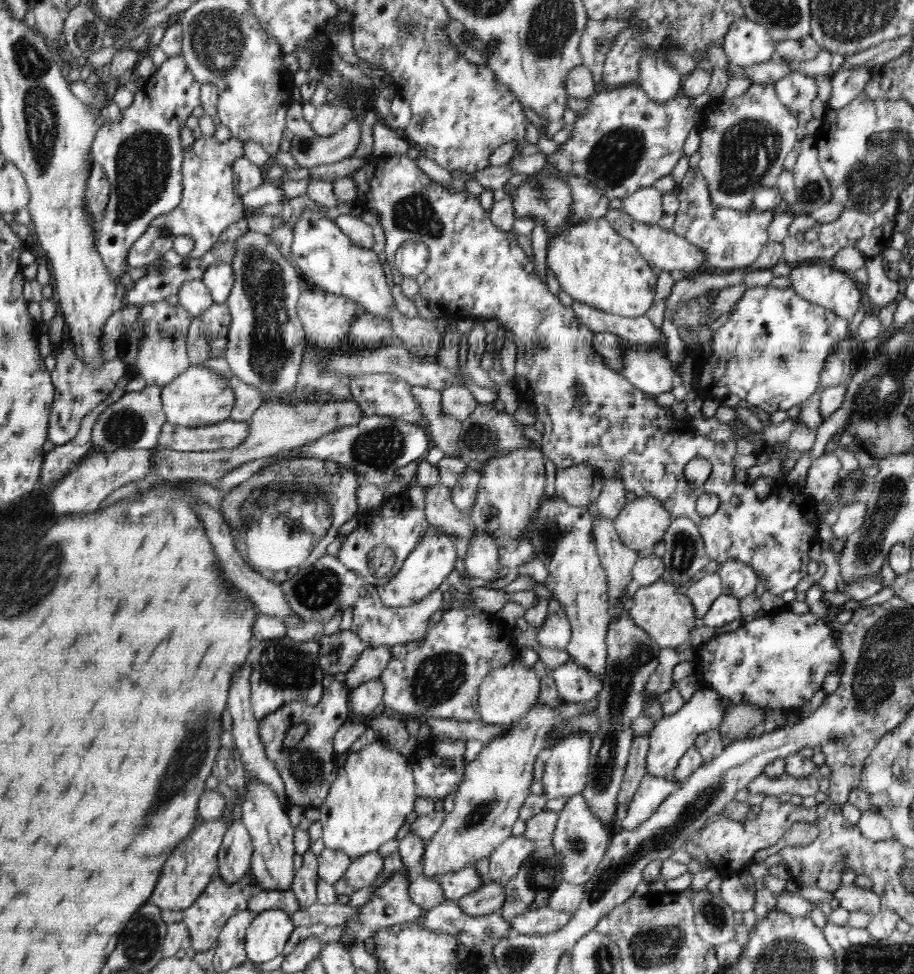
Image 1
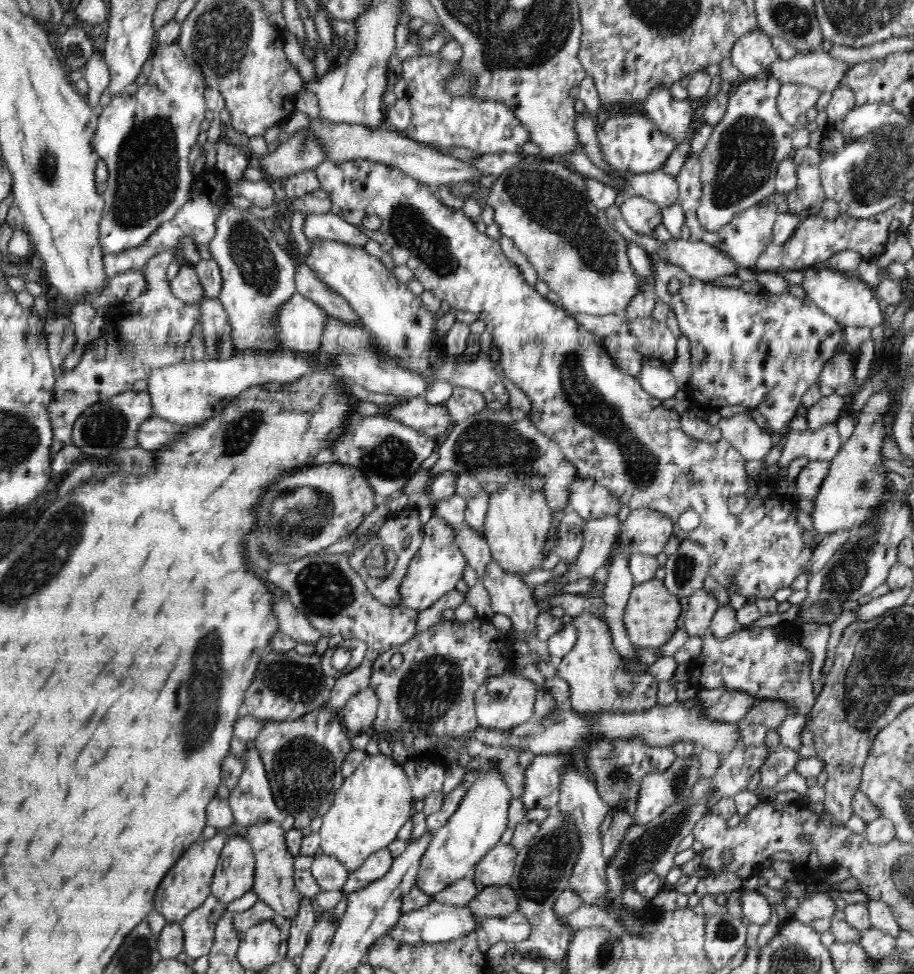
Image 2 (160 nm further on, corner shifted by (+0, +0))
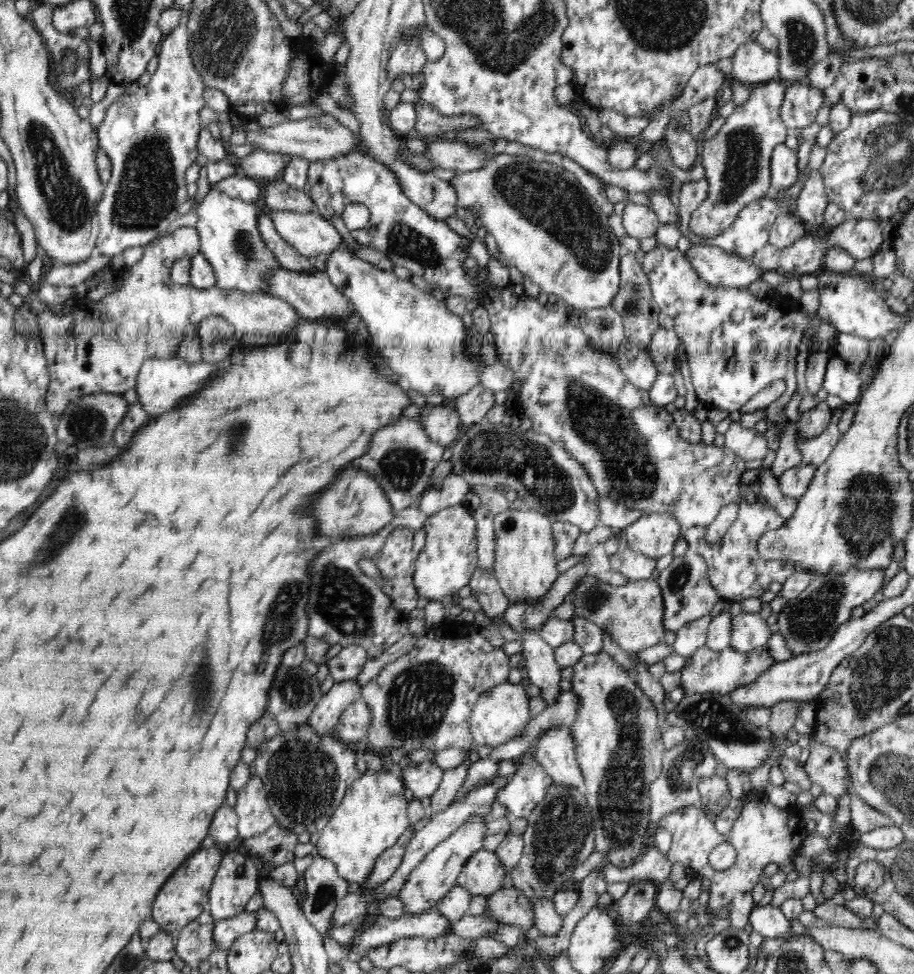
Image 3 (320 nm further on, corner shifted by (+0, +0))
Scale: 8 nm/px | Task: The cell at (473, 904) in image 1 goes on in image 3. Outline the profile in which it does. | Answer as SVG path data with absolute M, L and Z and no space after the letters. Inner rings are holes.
M504 886L487 897L491 918L504 924L513 924L524 930L534 926L534 907L530 899L513 886Z

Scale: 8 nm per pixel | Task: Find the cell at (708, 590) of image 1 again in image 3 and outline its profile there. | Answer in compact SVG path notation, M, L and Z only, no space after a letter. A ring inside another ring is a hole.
M706 614L680 628L680 631L676 633L676 640L674 640L673 653L688 658L705 646L710 621L710 614Z

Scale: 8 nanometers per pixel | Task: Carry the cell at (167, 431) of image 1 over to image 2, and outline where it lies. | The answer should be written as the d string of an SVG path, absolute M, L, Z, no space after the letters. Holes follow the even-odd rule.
M150 415L137 428L136 442L144 450L154 452L164 445L169 445L183 431L184 425L174 424L166 419Z

